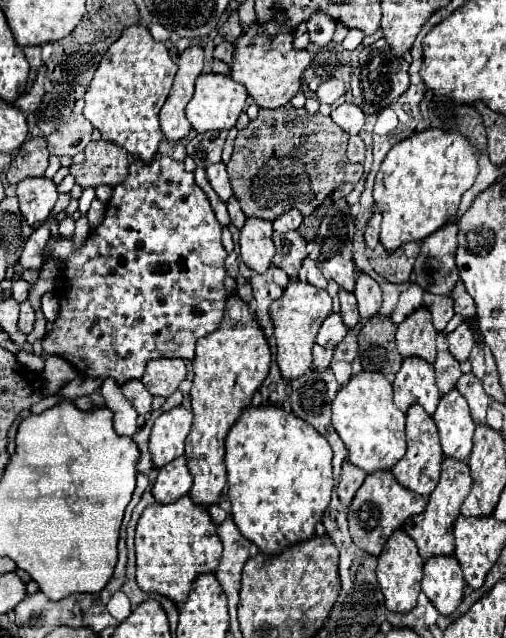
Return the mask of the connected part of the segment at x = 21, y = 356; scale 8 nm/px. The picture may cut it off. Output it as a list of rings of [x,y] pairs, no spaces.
[[[19,351],[16,354],[16,359],[19,364],[22,364],[27,370],[42,372],[44,369],[44,357],[38,356],[33,352]]]

